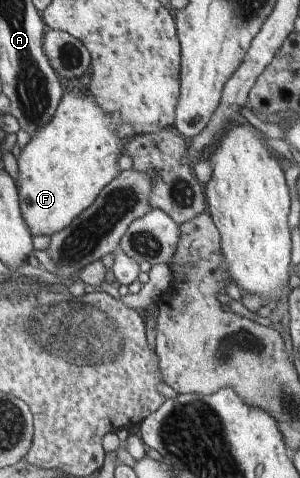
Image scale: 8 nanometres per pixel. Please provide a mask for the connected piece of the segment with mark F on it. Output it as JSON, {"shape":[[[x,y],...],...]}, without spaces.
{"shape":[[[70,91],[60,100],[59,109],[47,126],[37,131],[21,150],[18,158],[19,176],[16,187],[20,188],[22,216],[33,236],[47,235],[69,228],[76,216],[93,206],[97,195],[119,175],[117,158],[123,150],[123,142],[116,132],[112,118],[94,100],[93,95],[73,96]]]}

